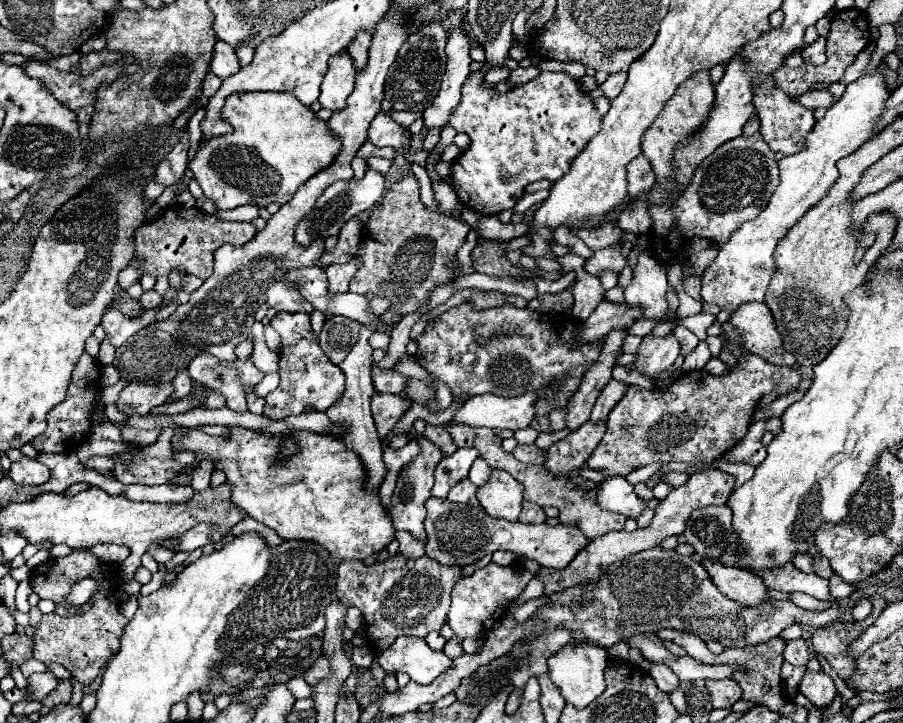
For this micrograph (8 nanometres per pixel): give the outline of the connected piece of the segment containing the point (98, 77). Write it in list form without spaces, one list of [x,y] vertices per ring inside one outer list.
[[[36,60],[24,62],[22,68],[28,76],[40,78],[40,82],[48,86],[48,90],[54,94],[54,98],[58,102],[62,102],[64,106],[68,106],[70,110],[76,112],[78,130],[80,130],[82,138],[88,136],[88,126],[90,126],[92,114],[94,114],[96,86],[104,78],[116,78],[116,74],[118,74],[118,64],[104,66],[88,78],[82,78],[80,74],[74,74],[74,72],[60,72],[52,66],[48,66],[44,62],[36,62]]]

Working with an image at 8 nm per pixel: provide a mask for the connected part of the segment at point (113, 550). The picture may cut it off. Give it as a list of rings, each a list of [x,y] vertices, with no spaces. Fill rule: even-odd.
[[[98,544],[90,551],[102,562],[122,563],[130,554],[130,549],[126,546],[115,544]]]

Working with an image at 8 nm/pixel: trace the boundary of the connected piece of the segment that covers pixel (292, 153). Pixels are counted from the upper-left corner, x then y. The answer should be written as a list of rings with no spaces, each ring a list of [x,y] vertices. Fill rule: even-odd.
[[[290,92],[230,94],[220,116],[234,128],[232,134],[200,140],[196,156],[188,162],[188,170],[192,170],[204,196],[222,210],[232,210],[242,204],[286,204],[308,178],[330,166],[334,156],[340,152],[340,142],[338,138],[330,136],[326,122],[316,120],[316,114],[304,104],[300,104],[300,100]]]

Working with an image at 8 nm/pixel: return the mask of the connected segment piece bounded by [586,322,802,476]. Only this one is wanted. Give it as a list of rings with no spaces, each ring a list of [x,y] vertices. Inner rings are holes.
[[[730,322],[722,324],[726,336],[732,344],[742,348],[744,356],[736,362],[736,366],[732,370],[728,370],[722,376],[712,376],[708,372],[684,372],[670,390],[666,392],[658,392],[658,390],[642,390],[638,386],[628,386],[626,394],[622,396],[622,400],[614,406],[614,410],[608,416],[606,422],[606,434],[602,438],[602,442],[596,446],[596,450],[590,454],[588,458],[588,468],[600,470],[606,476],[626,476],[632,470],[646,466],[646,464],[654,464],[654,462],[714,462],[718,460],[726,450],[730,450],[736,442],[740,442],[746,432],[748,426],[752,424],[752,416],[758,408],[760,398],[764,398],[766,394],[776,392],[778,396],[782,394],[790,394],[798,390],[800,384],[800,372],[796,368],[788,368],[788,366],[776,366],[770,362],[764,362],[760,356],[748,352],[744,348],[738,328],[732,326]]]

